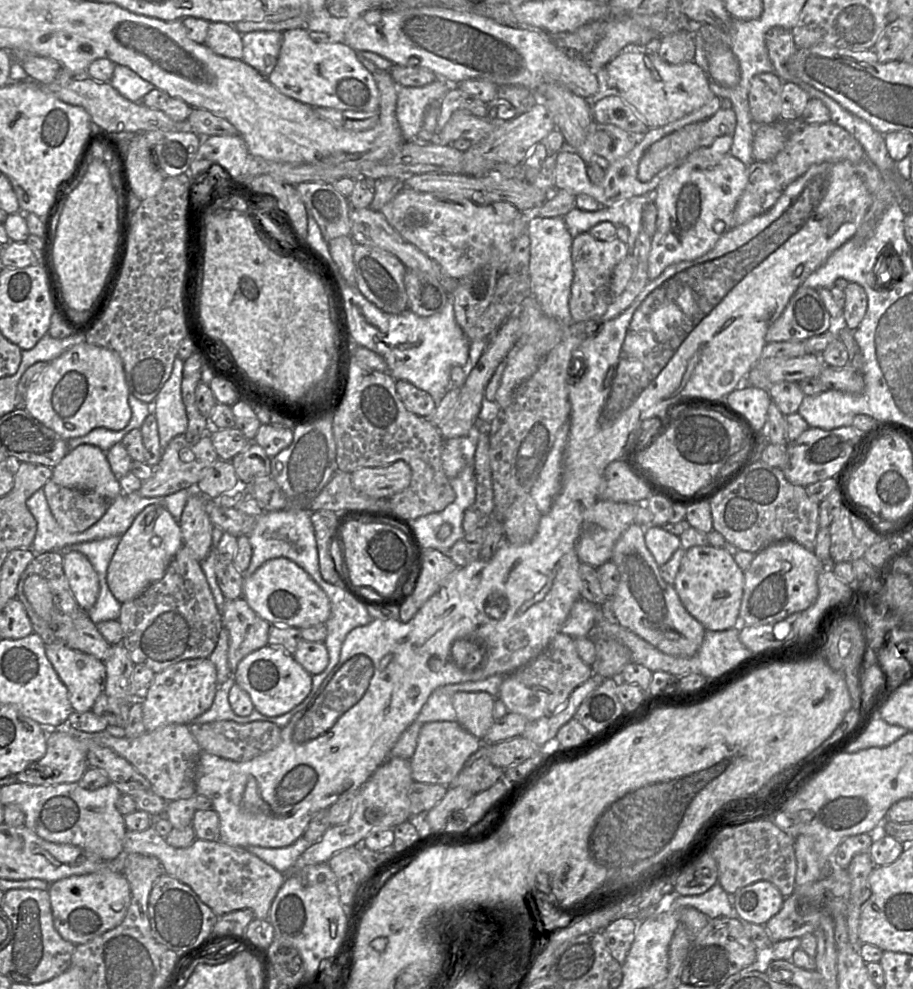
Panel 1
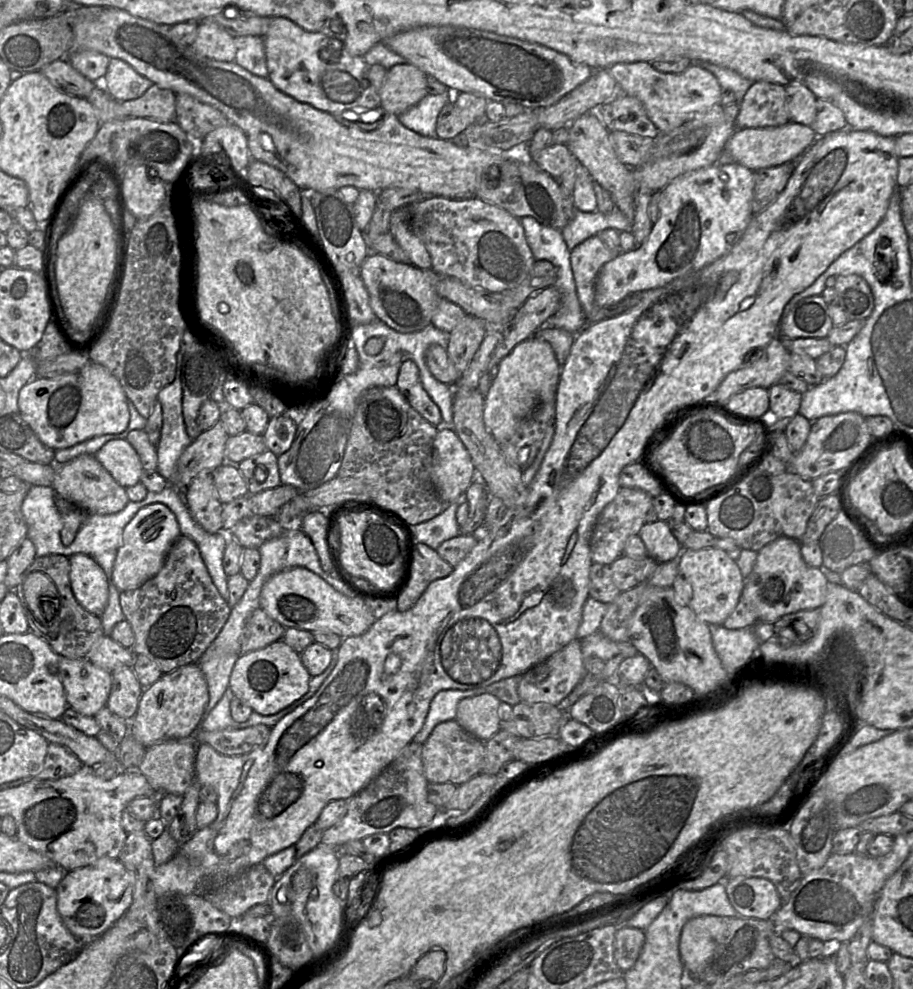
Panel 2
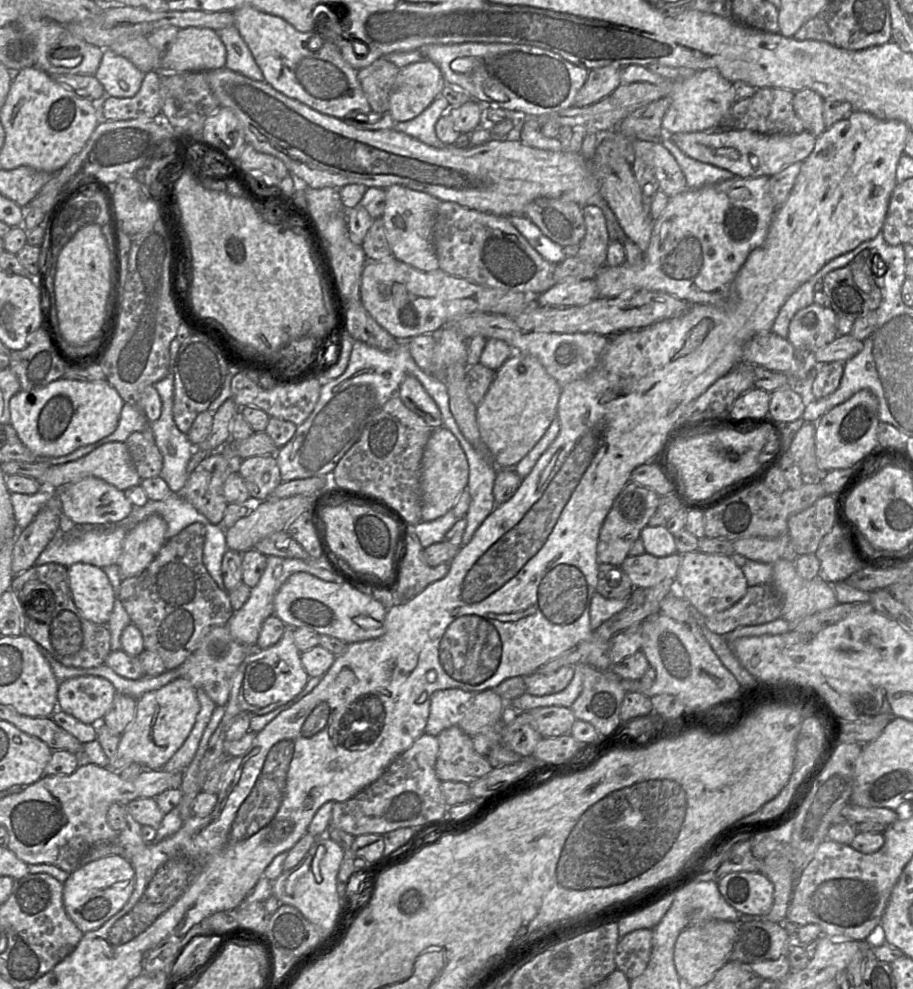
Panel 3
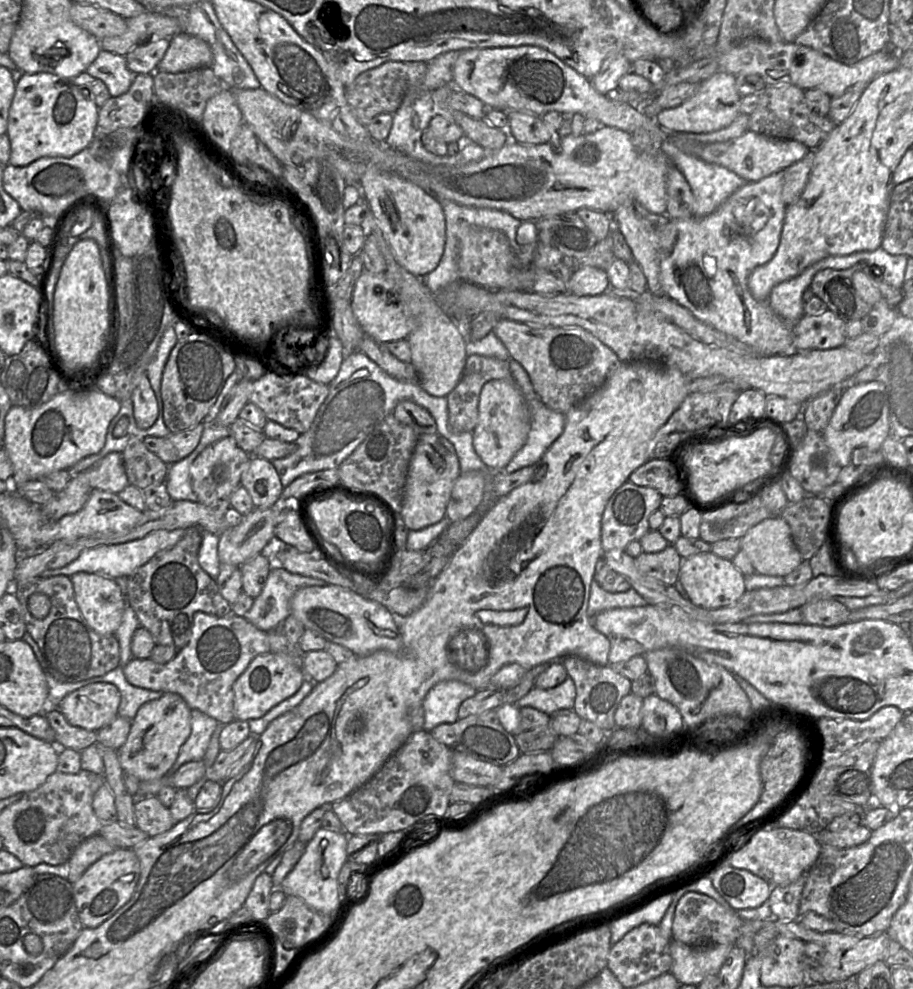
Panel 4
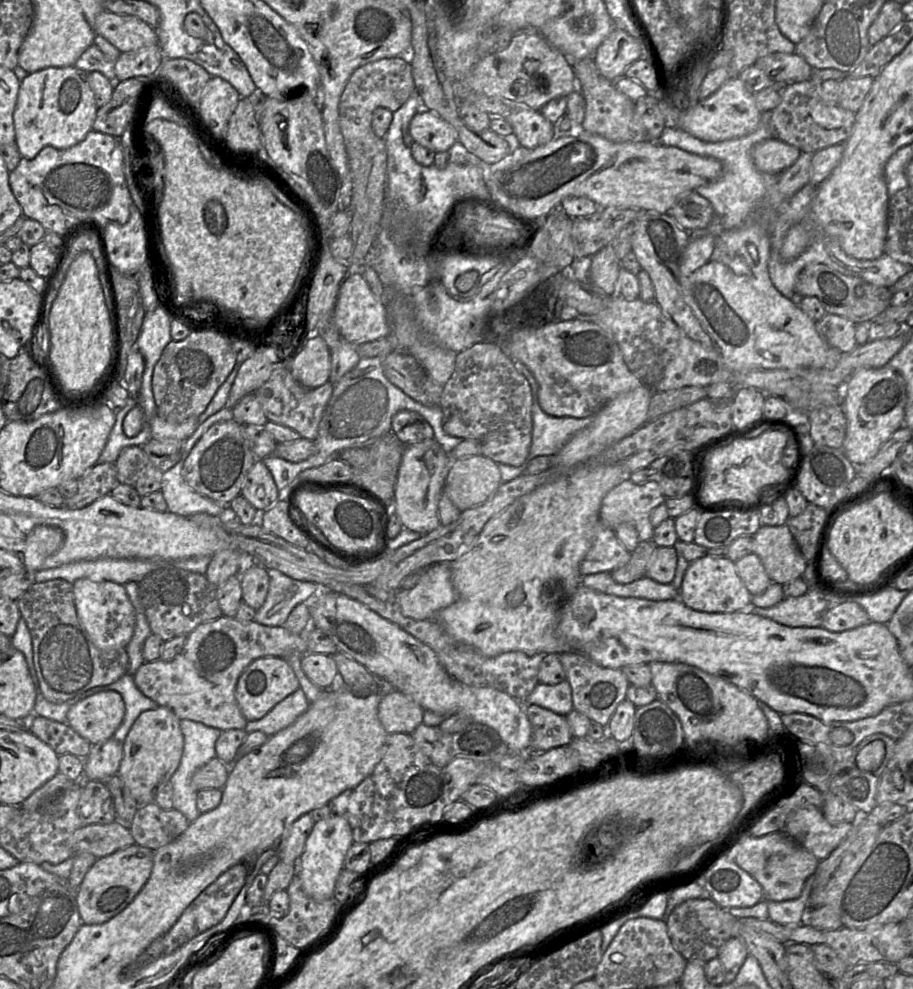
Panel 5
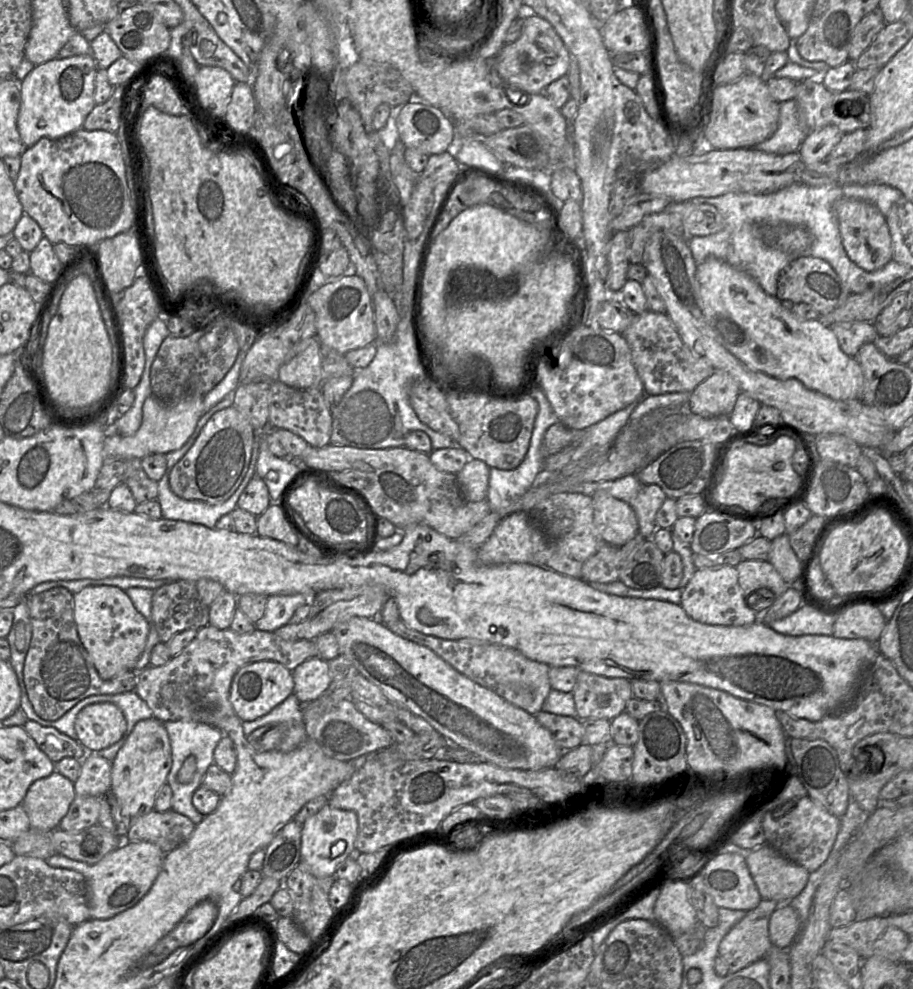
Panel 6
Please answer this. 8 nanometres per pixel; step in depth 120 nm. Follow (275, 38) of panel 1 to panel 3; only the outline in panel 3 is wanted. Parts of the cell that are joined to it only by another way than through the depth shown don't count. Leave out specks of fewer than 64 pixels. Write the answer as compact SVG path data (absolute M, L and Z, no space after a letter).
M235 26L216 31L226 48L225 68L255 81L264 81L250 49Z

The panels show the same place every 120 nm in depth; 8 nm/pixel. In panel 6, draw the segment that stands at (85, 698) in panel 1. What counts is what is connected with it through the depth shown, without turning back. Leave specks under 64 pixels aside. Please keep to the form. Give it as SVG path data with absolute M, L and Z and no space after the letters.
M95 703L83 708L75 720L77 741L87 751L100 751L117 743L127 729L123 712L113 703Z

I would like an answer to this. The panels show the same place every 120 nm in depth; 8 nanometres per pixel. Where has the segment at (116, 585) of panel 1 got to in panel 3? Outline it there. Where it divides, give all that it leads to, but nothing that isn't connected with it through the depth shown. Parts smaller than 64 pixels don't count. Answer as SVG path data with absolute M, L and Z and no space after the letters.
M151 515L126 534L117 564L122 580L141 574L150 565L167 542L166 532L165 520Z

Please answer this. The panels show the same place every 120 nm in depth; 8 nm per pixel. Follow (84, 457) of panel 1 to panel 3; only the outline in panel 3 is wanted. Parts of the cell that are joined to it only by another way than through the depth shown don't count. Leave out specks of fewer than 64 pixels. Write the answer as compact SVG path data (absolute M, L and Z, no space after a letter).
M87 477L51 491L58 493L63 514L77 526L115 524L128 517L133 509L123 491L95 477Z

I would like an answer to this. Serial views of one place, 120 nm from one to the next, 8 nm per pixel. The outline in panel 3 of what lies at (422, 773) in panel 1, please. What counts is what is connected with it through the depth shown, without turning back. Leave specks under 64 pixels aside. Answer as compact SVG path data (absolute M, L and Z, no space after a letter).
M452 726L438 736L435 772L442 781L471 784L488 774L493 767L473 747L472 736Z

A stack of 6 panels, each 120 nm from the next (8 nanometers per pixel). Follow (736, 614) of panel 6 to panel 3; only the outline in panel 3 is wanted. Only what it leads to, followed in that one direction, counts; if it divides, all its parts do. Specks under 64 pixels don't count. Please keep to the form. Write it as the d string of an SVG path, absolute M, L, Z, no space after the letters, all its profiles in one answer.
M691 551L680 555L675 581L680 596L703 617L730 608L744 596L748 588L742 569L729 556L707 554L700 551Z

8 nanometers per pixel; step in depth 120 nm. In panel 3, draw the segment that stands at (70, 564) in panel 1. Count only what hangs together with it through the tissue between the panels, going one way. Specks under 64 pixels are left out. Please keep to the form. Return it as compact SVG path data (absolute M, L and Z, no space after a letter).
M86 563L68 567L68 578L74 604L82 616L106 625L114 608L115 595L105 571Z

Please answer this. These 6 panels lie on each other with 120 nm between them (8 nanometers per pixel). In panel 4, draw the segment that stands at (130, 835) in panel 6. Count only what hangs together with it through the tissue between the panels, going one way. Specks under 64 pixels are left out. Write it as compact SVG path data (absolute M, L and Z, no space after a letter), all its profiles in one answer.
M156 796L137 798L134 803L136 827L154 837L169 831L175 824L170 809Z

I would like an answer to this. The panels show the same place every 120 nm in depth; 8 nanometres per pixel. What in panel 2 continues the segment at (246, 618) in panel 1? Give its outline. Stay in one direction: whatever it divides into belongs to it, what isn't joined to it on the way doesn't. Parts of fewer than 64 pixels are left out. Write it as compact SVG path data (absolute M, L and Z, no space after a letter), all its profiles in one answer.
M257 608L248 618L240 638L241 654L258 650L281 640L286 627Z

